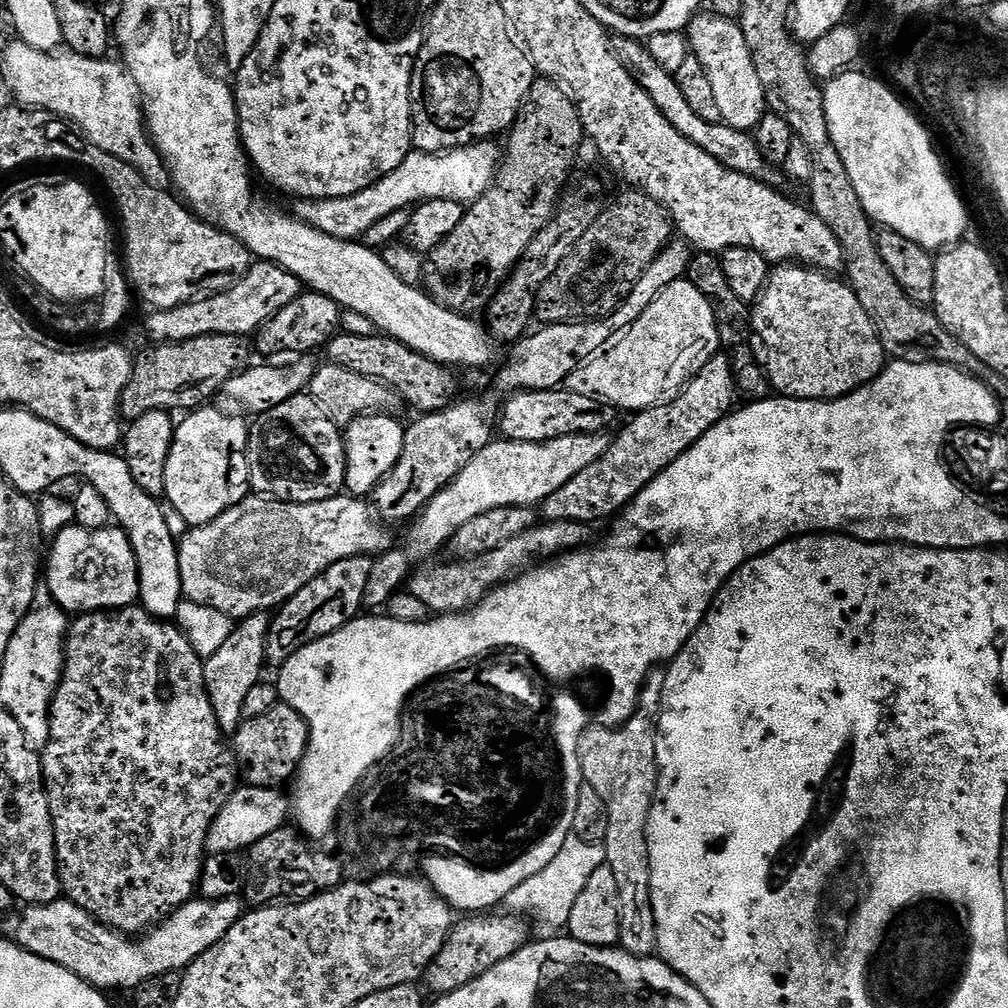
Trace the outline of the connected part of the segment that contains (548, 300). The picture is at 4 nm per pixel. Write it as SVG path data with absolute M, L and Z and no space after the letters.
M637 190L625 191L626 194L617 204L608 204L585 234L578 239L572 251L565 253L552 277L534 293L534 316L541 325L571 324L608 318L627 301L634 286L644 276L649 264L674 236L674 221L671 212L664 205L646 193Z

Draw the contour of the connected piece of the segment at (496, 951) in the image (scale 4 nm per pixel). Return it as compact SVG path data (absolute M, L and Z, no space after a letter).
M472 914L453 927L447 942L426 973L429 990L436 992L432 994L447 994L466 986L529 943L530 924L525 917L519 914L492 915L496 914Z

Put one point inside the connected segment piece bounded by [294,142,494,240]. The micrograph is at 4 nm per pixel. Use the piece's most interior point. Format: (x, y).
(464, 174)

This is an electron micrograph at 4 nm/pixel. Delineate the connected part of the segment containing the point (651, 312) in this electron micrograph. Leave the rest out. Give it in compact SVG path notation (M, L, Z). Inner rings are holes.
M686 278L663 288L633 320L636 321L627 325L624 337L621 335L615 342L609 343L603 351L585 360L569 374L567 391L596 396L613 404L617 410L624 411L625 408L628 414L635 414L646 408L657 407L683 392L684 385L696 377L698 370L702 370L702 366L706 366L706 362L710 362L710 358L717 355L721 347L710 302L702 294L702 290L698 290L698 286L694 286Z

